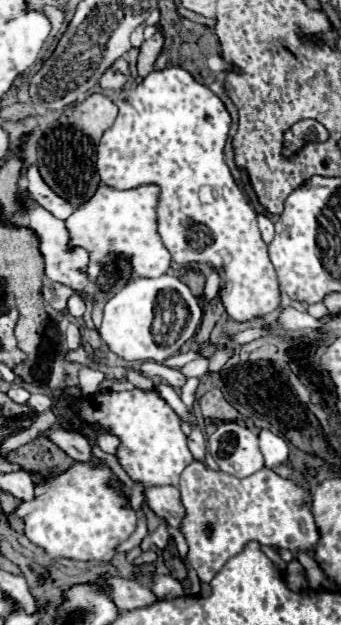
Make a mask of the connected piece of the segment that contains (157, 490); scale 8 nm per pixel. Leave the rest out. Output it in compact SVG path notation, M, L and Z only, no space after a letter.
M152 486L146 488L148 506L170 526L178 528L184 520L184 506L180 502L180 490L176 486Z

